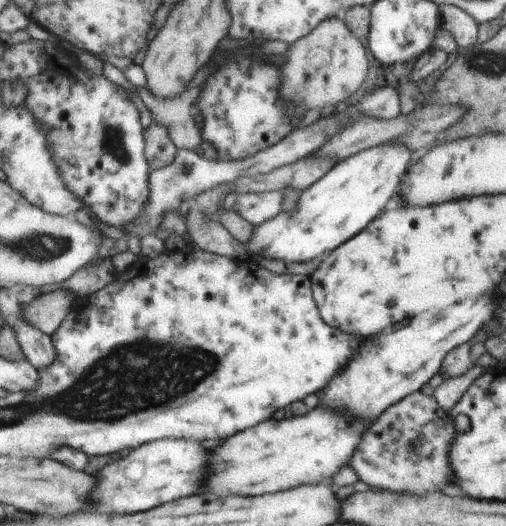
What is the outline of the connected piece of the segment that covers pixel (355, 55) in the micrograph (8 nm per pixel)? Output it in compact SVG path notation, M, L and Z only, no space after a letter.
M342 17L325 19L303 40L297 40L289 50L289 62L283 70L283 98L287 108L295 108L289 115L301 115L313 108L332 108L339 102L347 101L355 90L363 84L363 78L368 75L365 50L355 40Z

